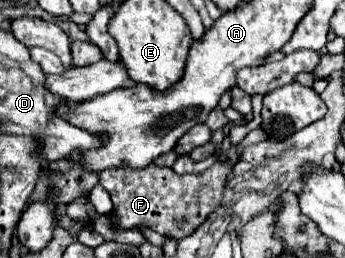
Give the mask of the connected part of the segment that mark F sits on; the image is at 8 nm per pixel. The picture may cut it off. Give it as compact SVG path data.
M214 162L214 166L202 174L176 174L172 168L160 168L156 164L140 168L140 172L132 172L132 168L110 168L108 172L100 172L100 186L110 194L114 202L116 222L122 228L146 226L160 232L162 236L180 240L190 232L194 232L208 218L208 212L214 212L220 206L224 192L224 178L228 176L228 170L232 170L232 166L222 166L220 162Z

